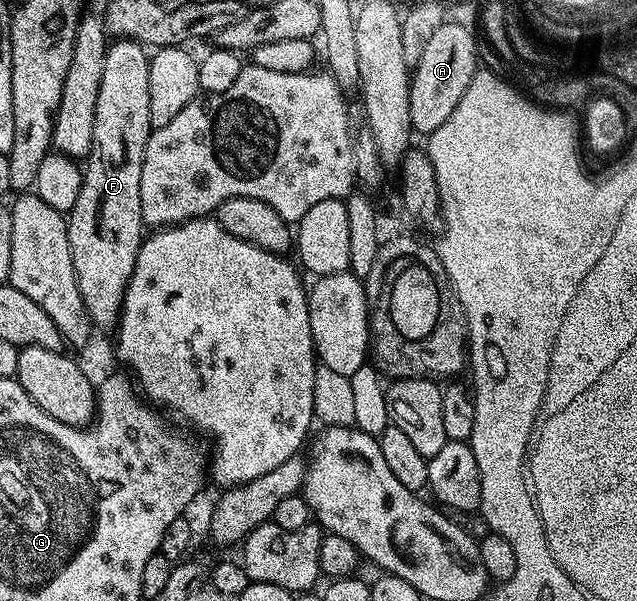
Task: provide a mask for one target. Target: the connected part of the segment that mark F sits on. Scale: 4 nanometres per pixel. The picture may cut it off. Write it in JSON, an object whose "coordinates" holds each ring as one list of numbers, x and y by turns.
{"coordinates":[[130,38,111,41,104,56,104,76,100,76,100,92,96,96,96,116,92,124,92,148,84,159,80,197,68,212,66,231,72,252,72,264,91,323,102,330,117,327,122,316,122,301,128,280,136,268,136,256,144,241,144,223,140,212,140,172,144,168,144,148,150,139,148,116,148,68,151,55,147,47]]}

